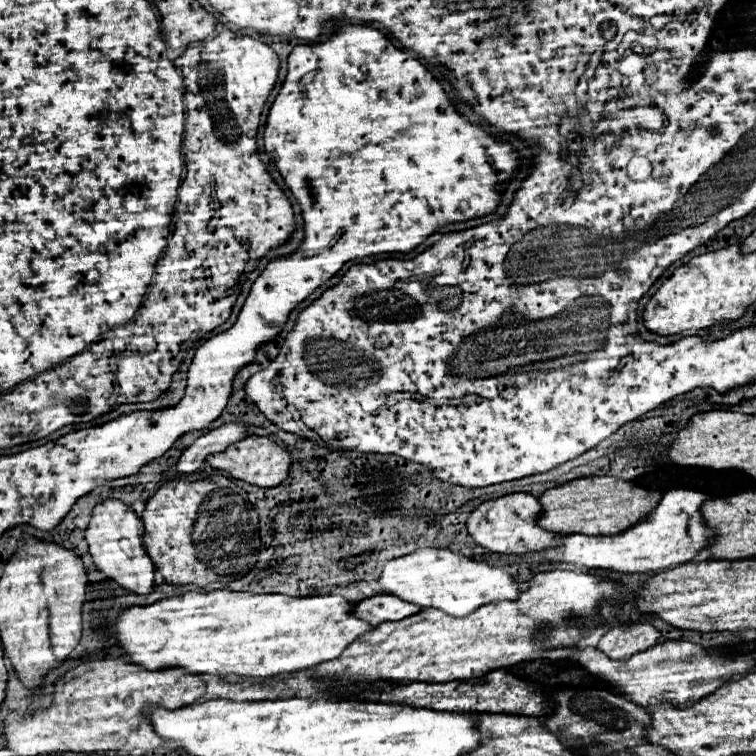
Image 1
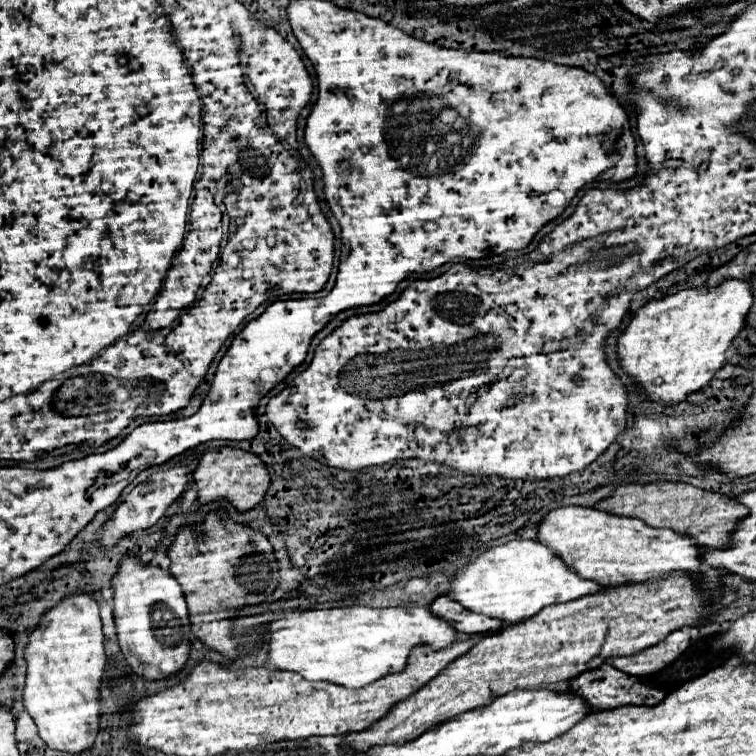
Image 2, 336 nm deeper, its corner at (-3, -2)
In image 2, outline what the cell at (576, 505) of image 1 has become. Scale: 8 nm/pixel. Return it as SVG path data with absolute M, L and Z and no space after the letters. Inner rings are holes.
M649 483L649 485L621 485L615 489L613 497L601 501L597 509L603 509L607 513L623 515L623 517L637 517L645 521L651 527L669 527L675 531L681 531L685 535L693 535L697 543L721 549L729 547L729 537L737 529L739 521L749 515L749 509L745 509L741 503L737 503L735 497L727 497L721 493L709 493L703 489L697 489L687 483Z

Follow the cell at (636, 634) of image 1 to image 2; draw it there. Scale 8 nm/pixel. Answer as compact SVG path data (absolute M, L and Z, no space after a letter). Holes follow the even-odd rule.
M673 631L671 635L667 635L665 639L661 639L661 643L629 655L629 657L615 657L613 659L613 667L617 667L619 671L625 671L627 675L653 675L661 669L665 669L669 663L673 663L691 643L691 635L683 633L683 631Z

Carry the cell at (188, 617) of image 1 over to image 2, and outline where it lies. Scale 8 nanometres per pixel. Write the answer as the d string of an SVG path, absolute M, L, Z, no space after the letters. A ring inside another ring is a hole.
M363 605L283 613L269 625L269 661L277 669L295 671L309 681L327 681L347 689L365 687L389 673L405 669L411 649L429 645L433 651L457 641L457 631L433 615L429 607L373 609Z

